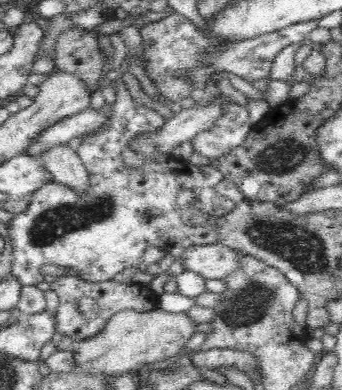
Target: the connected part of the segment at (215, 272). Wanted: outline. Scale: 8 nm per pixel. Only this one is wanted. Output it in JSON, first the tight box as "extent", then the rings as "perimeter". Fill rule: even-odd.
{"extent":[178,244,240,280],"perimeter":[[[193,244],[188,248],[184,248],[184,252],[178,256],[178,261],[182,265],[184,272],[194,274],[202,280],[217,279],[222,280],[228,273],[232,273],[235,267],[236,256],[240,254],[233,249],[225,248],[220,244]]]}

